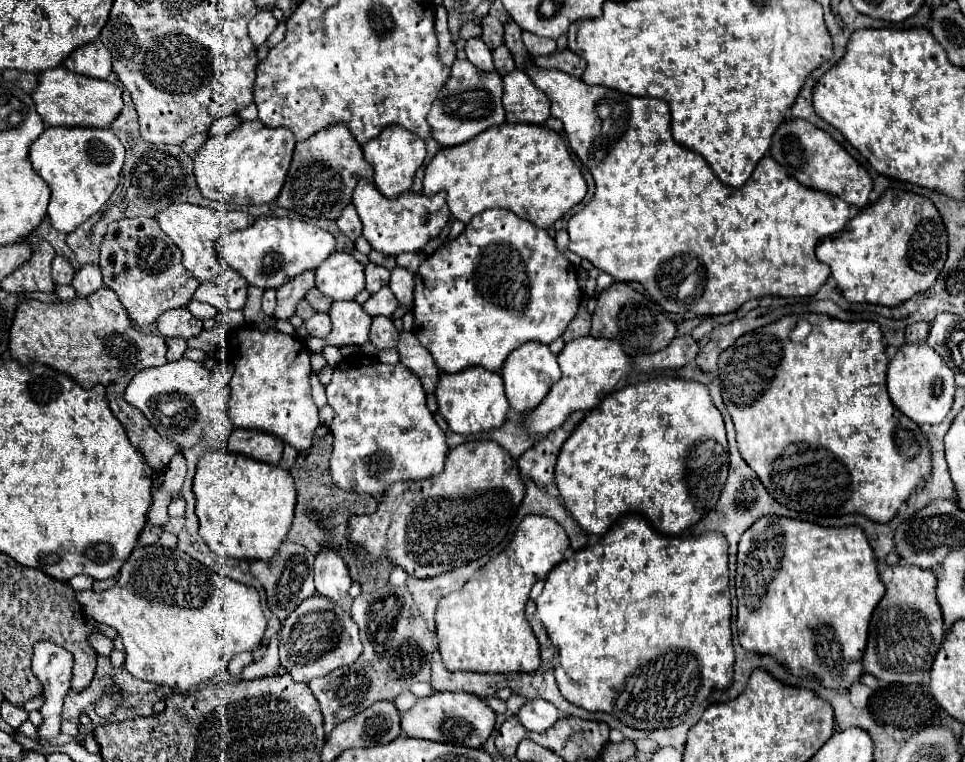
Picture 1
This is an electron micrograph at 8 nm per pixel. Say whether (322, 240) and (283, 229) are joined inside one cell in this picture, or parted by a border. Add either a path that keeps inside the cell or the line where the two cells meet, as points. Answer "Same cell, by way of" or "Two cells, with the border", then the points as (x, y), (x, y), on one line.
Same cell, by way of (294, 249)

